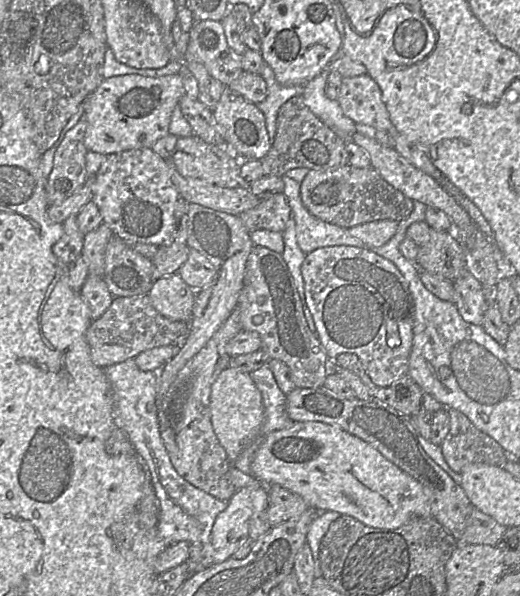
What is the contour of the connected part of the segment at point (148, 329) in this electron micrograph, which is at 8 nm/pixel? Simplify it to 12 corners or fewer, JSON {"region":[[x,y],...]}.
{"region":[[146,294],[114,297],[86,331],[105,369],[153,348],[184,344],[187,322]]}

